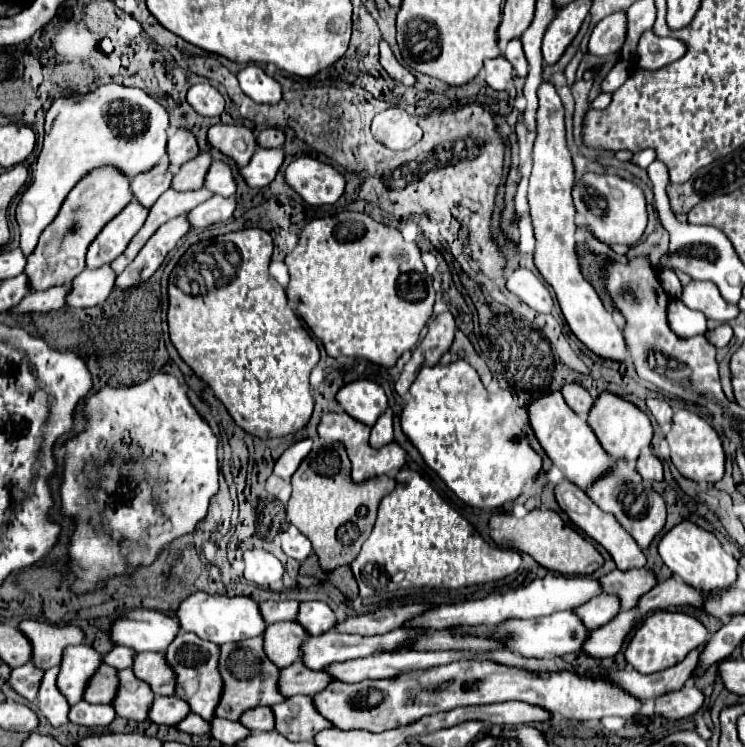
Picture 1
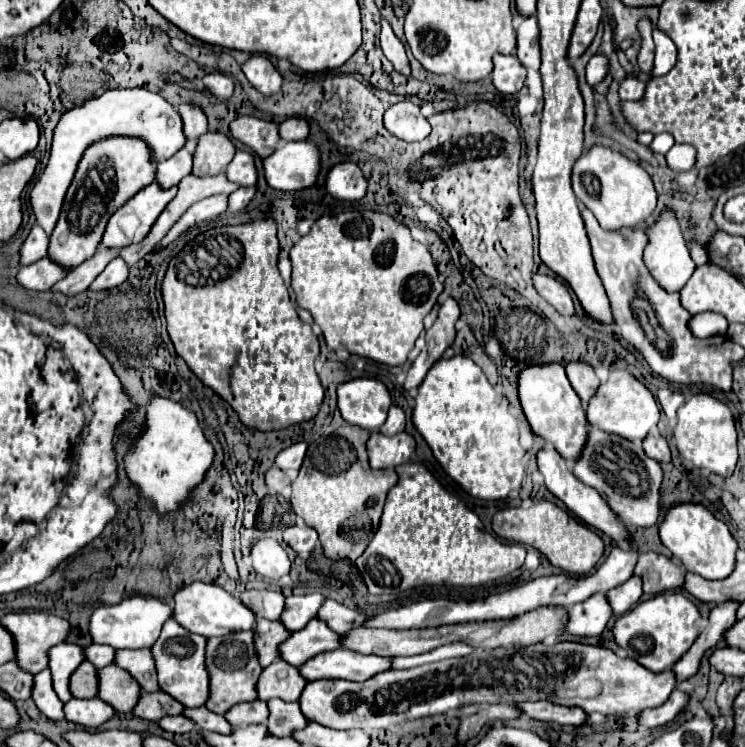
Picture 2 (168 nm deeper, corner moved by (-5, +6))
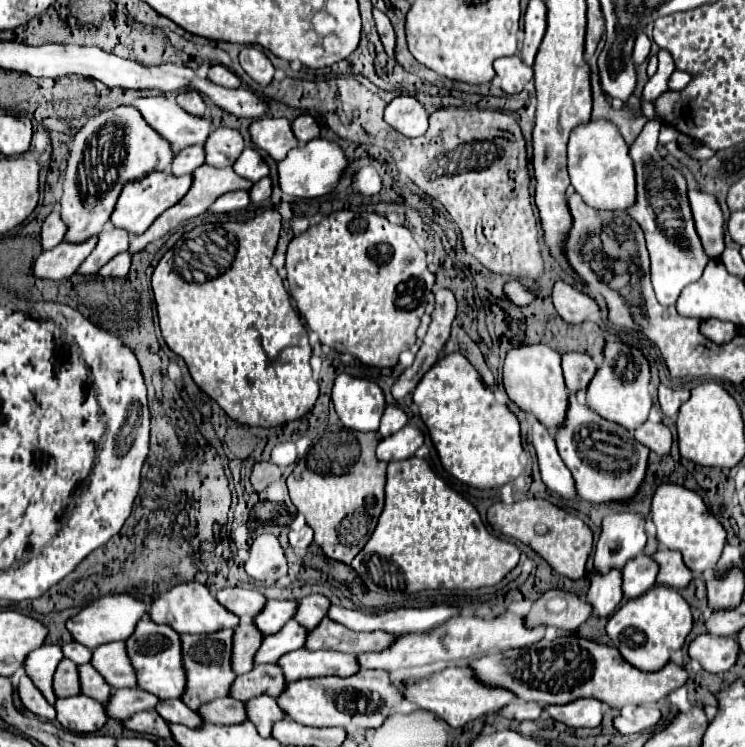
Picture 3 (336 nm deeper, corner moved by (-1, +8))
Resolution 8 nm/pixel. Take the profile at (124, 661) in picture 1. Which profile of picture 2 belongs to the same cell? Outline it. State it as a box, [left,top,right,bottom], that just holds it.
[85,644,115,668]

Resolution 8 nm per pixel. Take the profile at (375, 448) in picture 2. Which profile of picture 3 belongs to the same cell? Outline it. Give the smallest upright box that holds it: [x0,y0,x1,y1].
[377,424,423,462]

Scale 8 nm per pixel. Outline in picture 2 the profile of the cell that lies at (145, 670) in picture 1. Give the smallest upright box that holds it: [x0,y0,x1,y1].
[117,648,157,692]

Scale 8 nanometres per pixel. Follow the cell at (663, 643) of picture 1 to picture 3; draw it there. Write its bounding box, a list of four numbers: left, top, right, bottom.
[605,584,691,672]

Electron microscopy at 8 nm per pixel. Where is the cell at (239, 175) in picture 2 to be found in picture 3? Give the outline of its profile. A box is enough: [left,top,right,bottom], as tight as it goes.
[233,148,269,182]

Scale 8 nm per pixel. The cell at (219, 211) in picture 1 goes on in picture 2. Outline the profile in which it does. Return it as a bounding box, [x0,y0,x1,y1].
[227,188,255,212]

